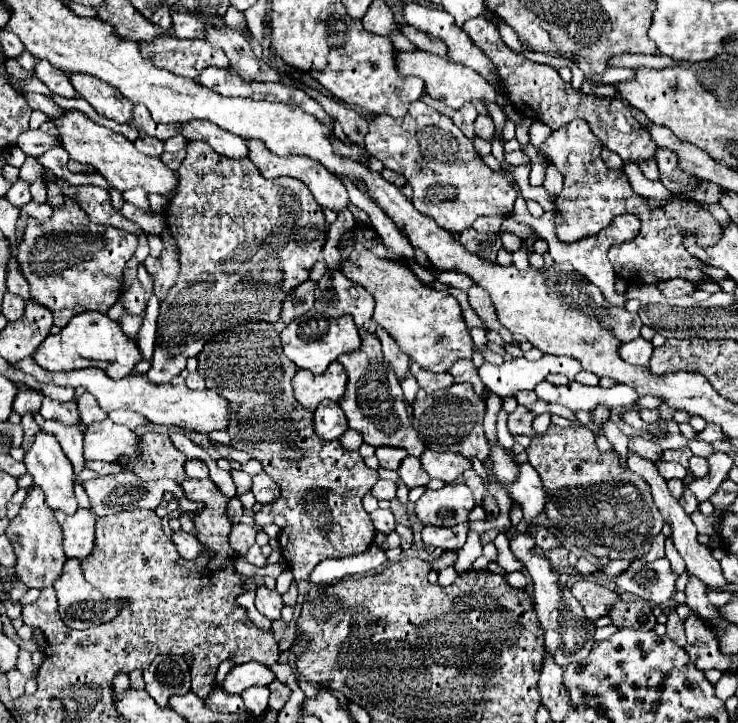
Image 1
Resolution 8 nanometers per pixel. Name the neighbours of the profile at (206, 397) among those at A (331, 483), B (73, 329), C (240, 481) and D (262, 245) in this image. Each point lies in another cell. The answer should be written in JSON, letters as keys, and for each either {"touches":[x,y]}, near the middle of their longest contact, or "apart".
{"A":{"touches":[223,398]},"B":{"touches":[79,369]},"C":"apart","D":{"touches":[155,382]}}

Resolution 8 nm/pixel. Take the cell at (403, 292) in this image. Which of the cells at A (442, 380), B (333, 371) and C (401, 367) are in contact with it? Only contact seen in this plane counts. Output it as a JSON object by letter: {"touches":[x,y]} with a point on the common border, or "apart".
{"A":{"touches":[427,369]},"B":"apart","C":{"touches":[395,342]}}

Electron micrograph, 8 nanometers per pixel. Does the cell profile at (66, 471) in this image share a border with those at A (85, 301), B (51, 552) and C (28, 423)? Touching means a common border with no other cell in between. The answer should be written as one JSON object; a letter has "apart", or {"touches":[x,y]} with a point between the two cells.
{"A":"apart","B":{"touches":[44,497]},"C":{"touches":[33,441]}}

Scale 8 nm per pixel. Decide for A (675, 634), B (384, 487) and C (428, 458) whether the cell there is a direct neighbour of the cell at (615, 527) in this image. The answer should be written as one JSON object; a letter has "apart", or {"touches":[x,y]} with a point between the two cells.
{"A":"apart","B":"apart","C":"apart"}

